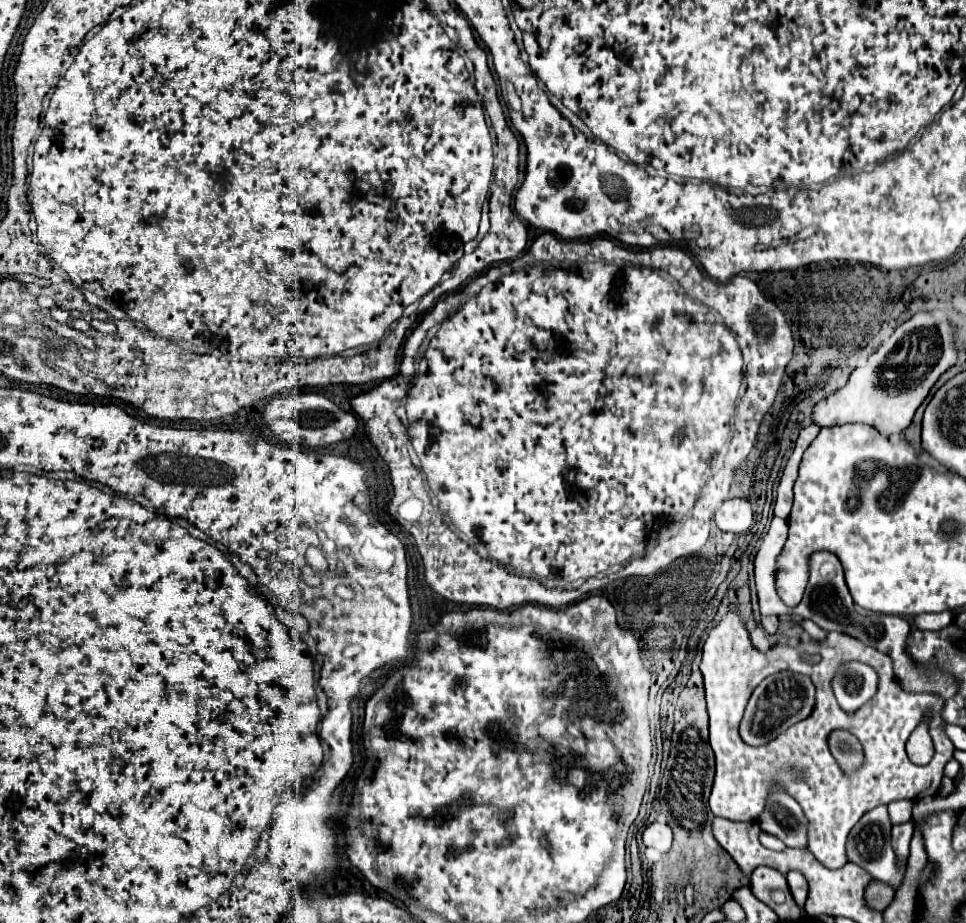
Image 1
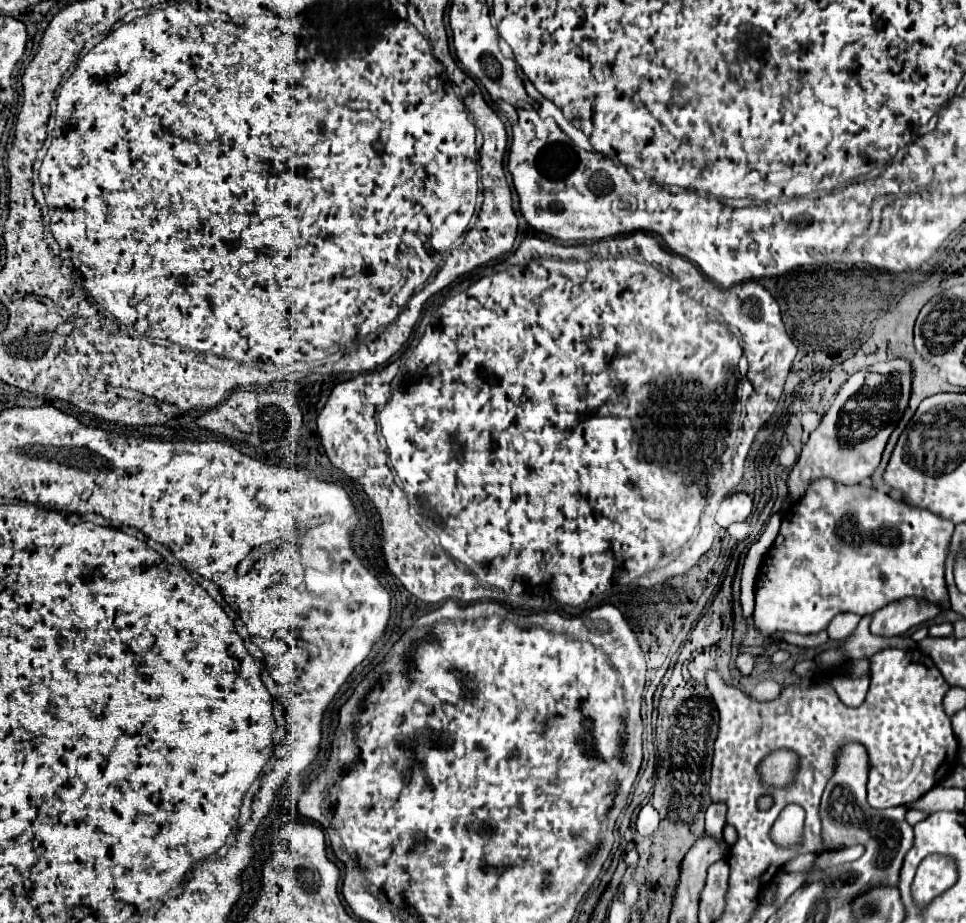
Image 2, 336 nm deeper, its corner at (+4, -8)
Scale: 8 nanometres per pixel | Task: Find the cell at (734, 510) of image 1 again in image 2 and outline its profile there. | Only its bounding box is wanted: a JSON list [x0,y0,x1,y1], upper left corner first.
[716,492,752,528]

